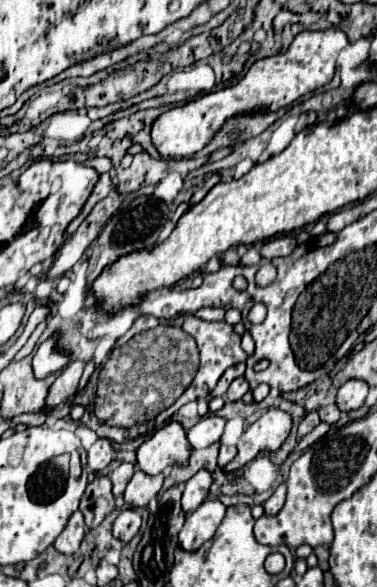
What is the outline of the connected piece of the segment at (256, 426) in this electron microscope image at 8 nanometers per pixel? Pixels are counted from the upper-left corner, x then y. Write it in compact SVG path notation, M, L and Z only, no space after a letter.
M280 408L266 410L240 438L238 456L224 470L238 470L246 462L250 462L262 450L278 450L280 444L288 438L292 428L292 418L288 412Z

